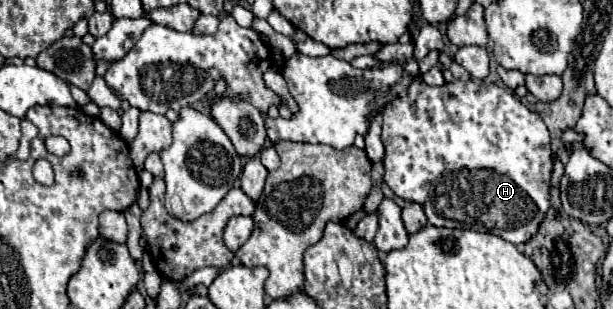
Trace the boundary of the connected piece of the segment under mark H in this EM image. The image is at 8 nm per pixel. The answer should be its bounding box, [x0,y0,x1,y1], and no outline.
[382,77,554,245]

